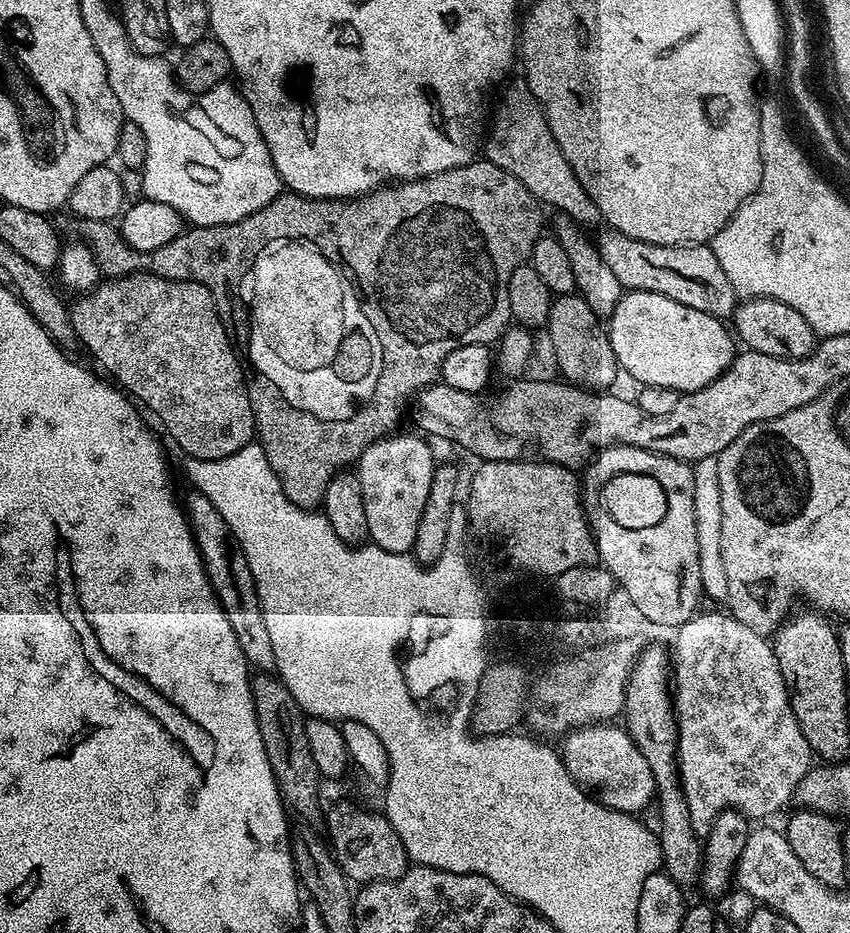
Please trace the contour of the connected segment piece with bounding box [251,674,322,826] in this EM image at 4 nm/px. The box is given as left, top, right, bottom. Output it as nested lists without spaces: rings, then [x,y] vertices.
[[[256,674],[251,677],[254,714],[258,718],[258,734],[262,734],[262,746],[266,746],[266,758],[280,787],[280,798],[287,811],[301,816],[305,825],[316,826],[322,820],[320,798],[321,774],[310,751],[310,741],[306,738],[306,714],[294,702],[294,694],[275,674]]]

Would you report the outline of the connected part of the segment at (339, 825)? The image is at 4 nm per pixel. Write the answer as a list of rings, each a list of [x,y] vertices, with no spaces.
[[[333,803],[326,812],[326,824],[328,820],[326,836],[344,875],[349,881],[356,883],[357,880],[357,885],[360,886],[373,884],[375,880],[402,878],[402,874],[409,870],[410,861],[402,846],[402,838],[398,838],[387,816],[379,811],[367,812],[356,804],[346,803]]]

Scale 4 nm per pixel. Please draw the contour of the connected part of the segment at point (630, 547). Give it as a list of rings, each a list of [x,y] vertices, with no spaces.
[[[625,444],[599,449],[590,464],[617,468],[604,485],[585,483],[582,488],[599,563],[613,577],[619,591],[638,606],[649,625],[679,628],[697,615],[702,601],[693,465]]]

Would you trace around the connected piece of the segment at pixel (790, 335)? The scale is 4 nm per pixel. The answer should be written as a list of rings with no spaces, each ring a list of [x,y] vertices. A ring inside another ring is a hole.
[[[772,296],[741,299],[736,306],[735,320],[735,335],[739,343],[741,345],[744,343],[743,347],[750,352],[770,354],[779,360],[801,360],[811,356],[818,343],[817,334],[810,326],[810,322],[806,322],[806,318],[798,314],[798,310],[786,306],[786,302],[776,300]]]

